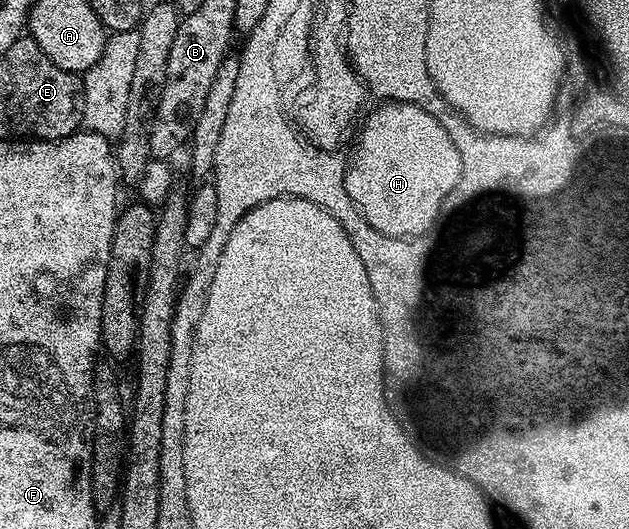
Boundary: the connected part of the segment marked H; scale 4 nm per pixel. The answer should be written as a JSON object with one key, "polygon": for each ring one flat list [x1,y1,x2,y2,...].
{"polygon":[[403,101,386,102,381,106,379,112,367,118,362,129,357,129,358,145,350,160,345,161,348,198,354,200,362,217,380,234,399,238,423,236,439,223,442,206,451,199,462,175,458,148,448,132,440,127,439,117,428,110]]}

